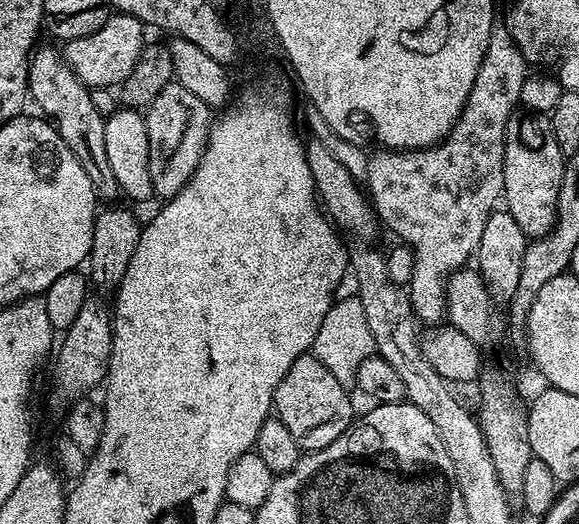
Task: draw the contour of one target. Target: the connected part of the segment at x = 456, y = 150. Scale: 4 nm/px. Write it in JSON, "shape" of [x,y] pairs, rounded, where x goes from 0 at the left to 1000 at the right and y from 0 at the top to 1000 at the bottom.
{"shape":[[[874,53],[851,55],[838,115],[824,137],[824,153],[817,153],[810,191],[803,191],[803,206],[772,261],[753,279],[737,279],[731,286],[655,282],[634,303],[630,351],[653,422],[663,433],[668,429],[684,447],[684,456],[708,468],[717,485],[706,559],[710,586],[725,616],[758,618],[767,613],[772,534],[784,517],[801,513],[812,492],[815,498],[827,473],[831,443],[838,443],[838,420],[845,420],[848,406],[864,391],[872,351],[876,233],[891,216],[889,202],[898,200],[900,168],[912,145],[914,120],[900,107],[879,59]]]}

